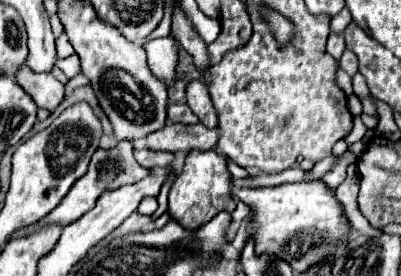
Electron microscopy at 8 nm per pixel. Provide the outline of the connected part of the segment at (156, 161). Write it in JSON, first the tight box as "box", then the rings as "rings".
{"box":[135,149,173,169],"rings":[[[139,149],[139,151],[135,151],[135,159],[137,159],[143,167],[147,167],[147,169],[151,169],[151,167],[167,167],[167,165],[171,165],[171,161],[173,161],[173,153]]]}

